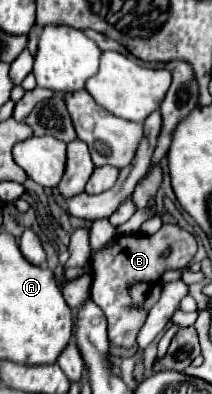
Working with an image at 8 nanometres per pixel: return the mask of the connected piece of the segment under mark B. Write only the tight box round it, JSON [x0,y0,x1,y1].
[90,223,196,349]

